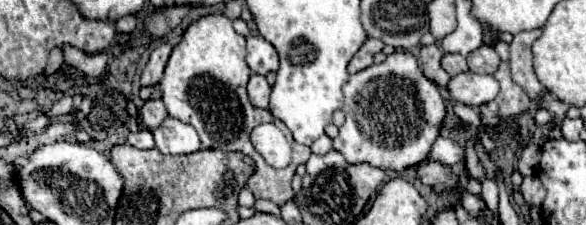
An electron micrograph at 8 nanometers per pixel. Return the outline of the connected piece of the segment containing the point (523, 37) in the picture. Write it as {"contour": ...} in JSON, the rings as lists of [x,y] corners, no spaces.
{"contour":[[[542,29],[522,31],[514,35],[510,43],[510,67],[512,79],[530,95],[530,99],[540,99],[544,95],[544,85],[538,81],[534,67],[532,67],[532,45],[540,37]]]}

